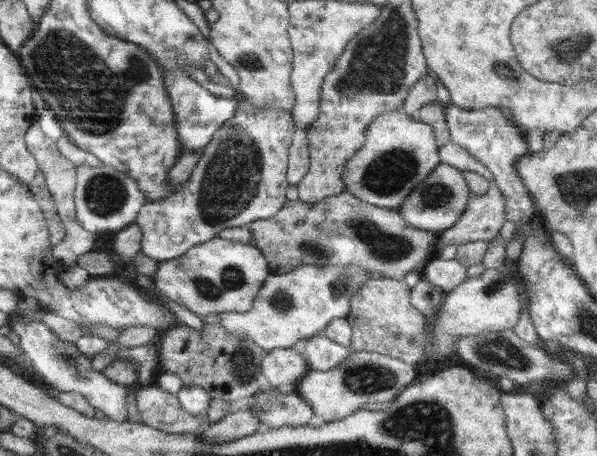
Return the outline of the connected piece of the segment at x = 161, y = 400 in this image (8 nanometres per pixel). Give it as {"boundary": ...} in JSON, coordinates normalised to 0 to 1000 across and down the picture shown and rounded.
{"boundary":[[[240,844],[223,862],[240,930],[290,952],[320,952],[330,945],[343,912],[312,906],[293,864],[263,844]]]}

